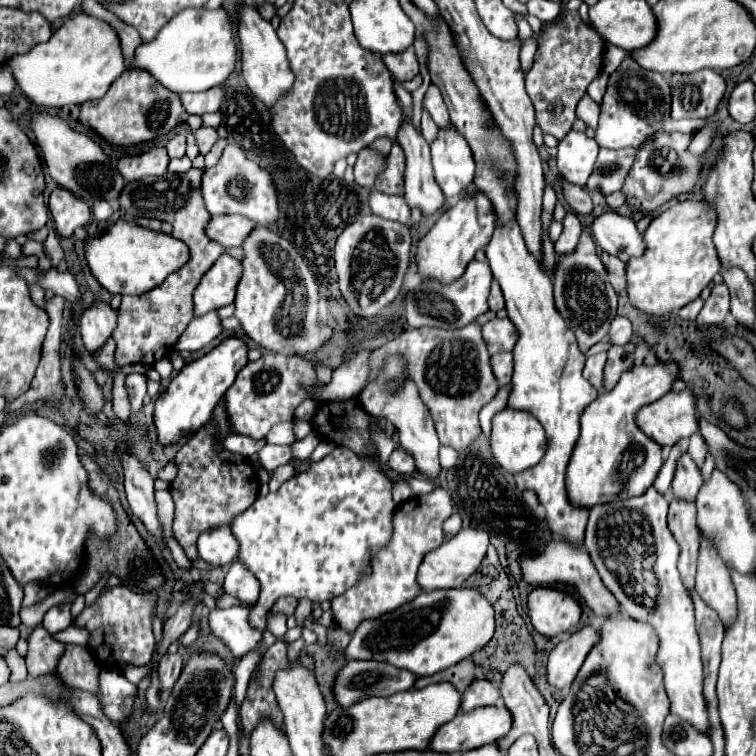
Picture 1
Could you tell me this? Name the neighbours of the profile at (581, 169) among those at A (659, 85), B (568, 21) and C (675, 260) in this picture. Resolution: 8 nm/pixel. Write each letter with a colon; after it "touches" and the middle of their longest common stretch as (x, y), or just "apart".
A: touches (596, 142)
B: touches (565, 134)
C: apart

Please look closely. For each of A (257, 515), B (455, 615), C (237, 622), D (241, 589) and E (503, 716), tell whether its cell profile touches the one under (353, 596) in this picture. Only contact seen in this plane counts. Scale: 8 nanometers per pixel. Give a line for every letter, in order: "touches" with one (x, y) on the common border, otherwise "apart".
A: touches (372, 558)
B: touches (385, 613)
C: apart
D: apart
E: apart

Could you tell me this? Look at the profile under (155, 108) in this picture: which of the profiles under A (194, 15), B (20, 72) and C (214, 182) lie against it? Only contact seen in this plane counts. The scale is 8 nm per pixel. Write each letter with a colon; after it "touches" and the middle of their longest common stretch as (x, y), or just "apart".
A: touches (154, 78)
B: touches (107, 90)
C: apart

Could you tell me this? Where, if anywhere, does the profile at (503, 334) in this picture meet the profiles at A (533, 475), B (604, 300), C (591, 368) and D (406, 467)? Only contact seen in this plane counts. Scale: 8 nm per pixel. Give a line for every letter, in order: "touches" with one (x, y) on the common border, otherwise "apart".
A: touches (516, 332)
B: apart
C: apart
D: apart

